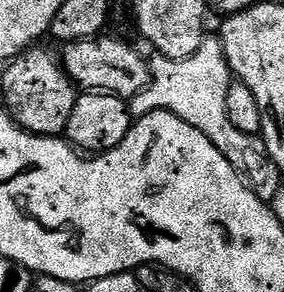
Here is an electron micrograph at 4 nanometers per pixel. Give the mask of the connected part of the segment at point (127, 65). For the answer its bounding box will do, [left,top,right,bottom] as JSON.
[63,38,151,100]

